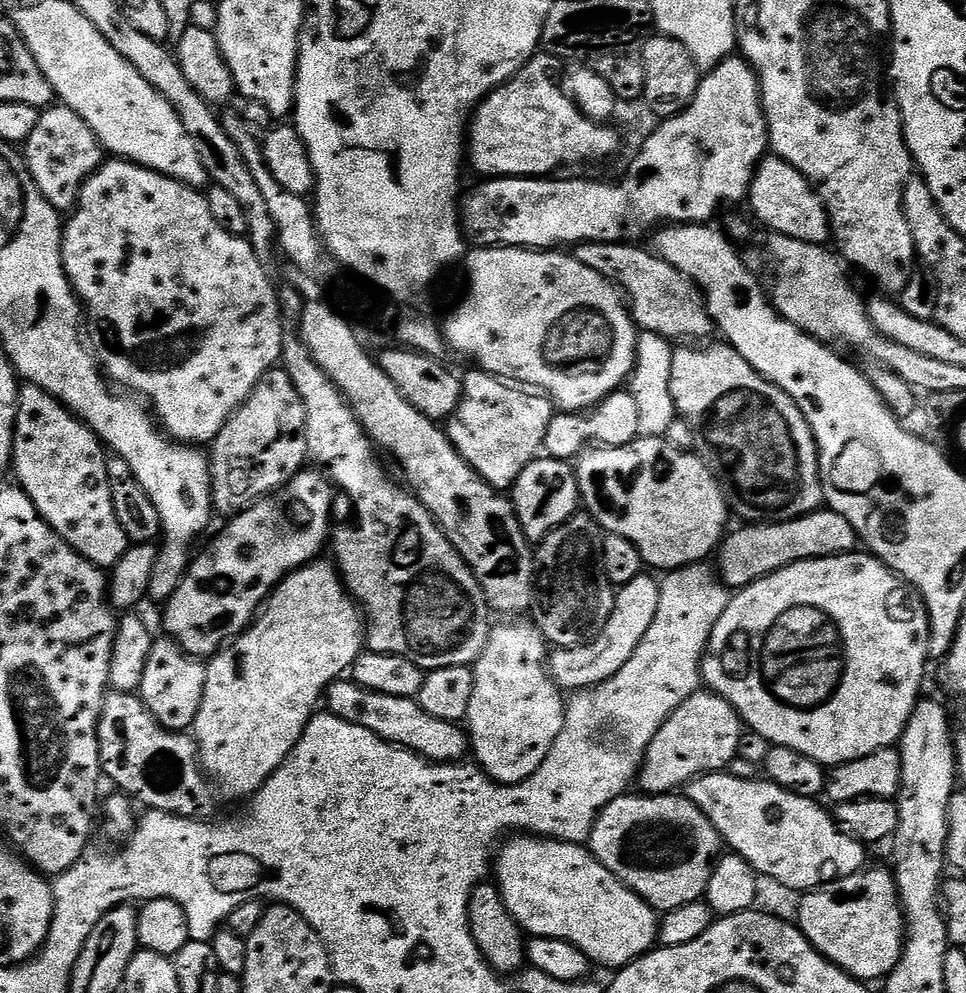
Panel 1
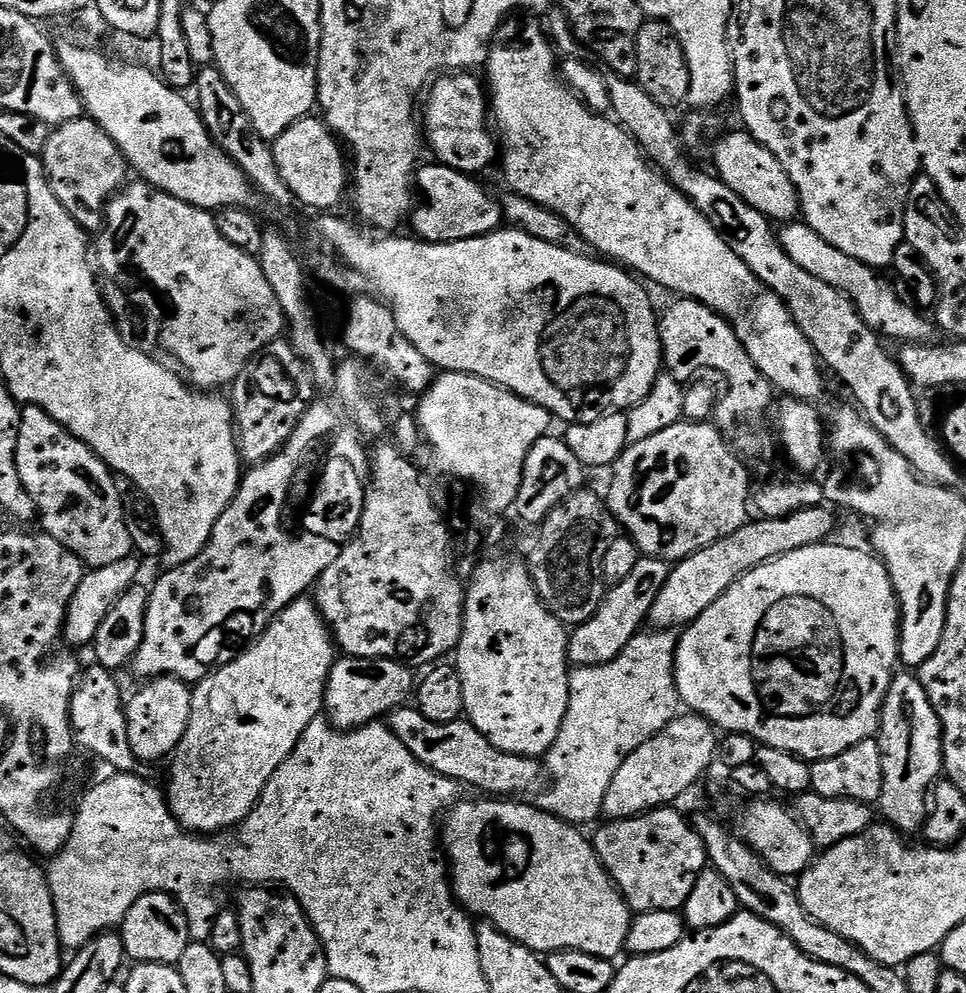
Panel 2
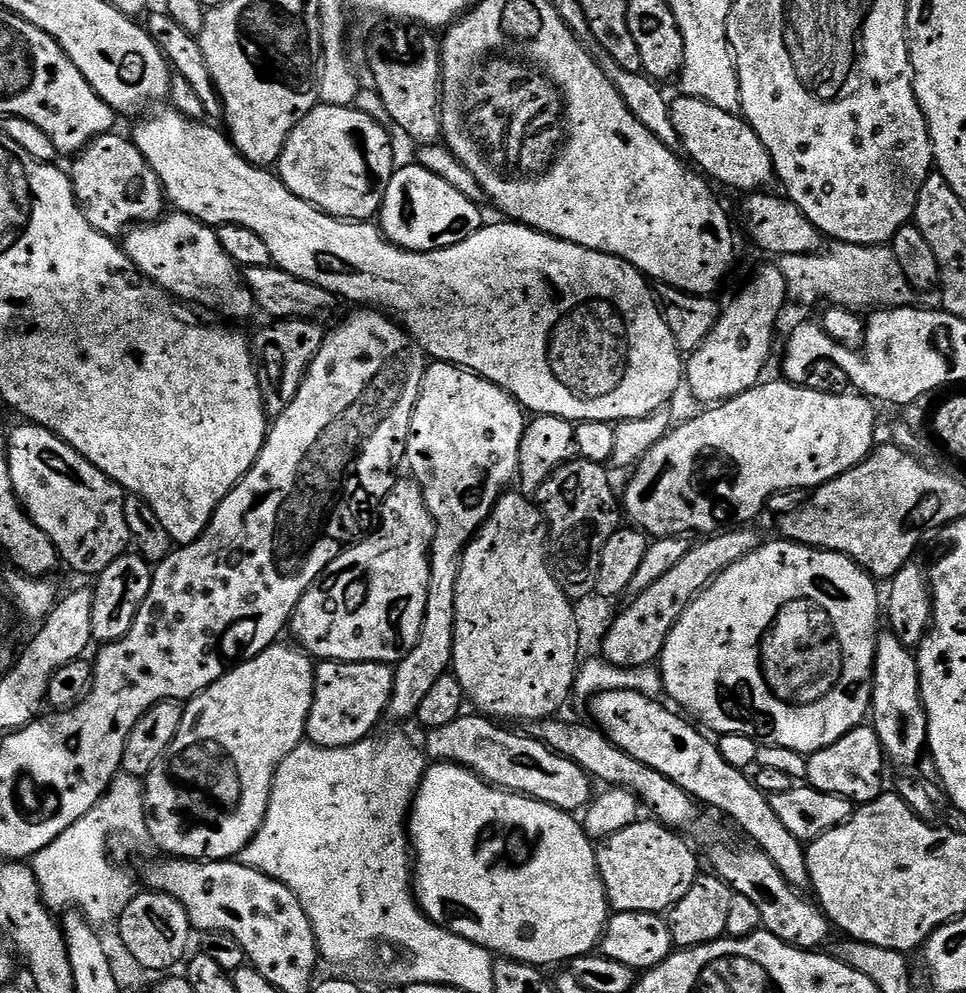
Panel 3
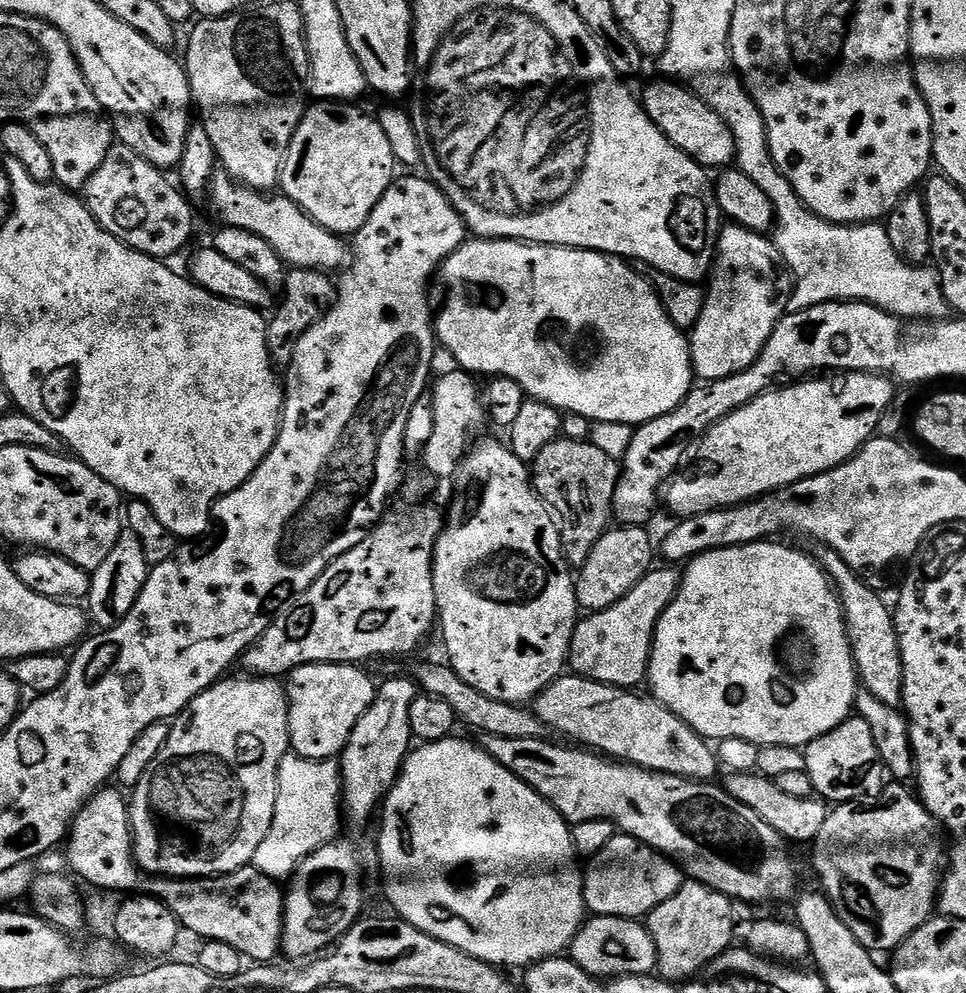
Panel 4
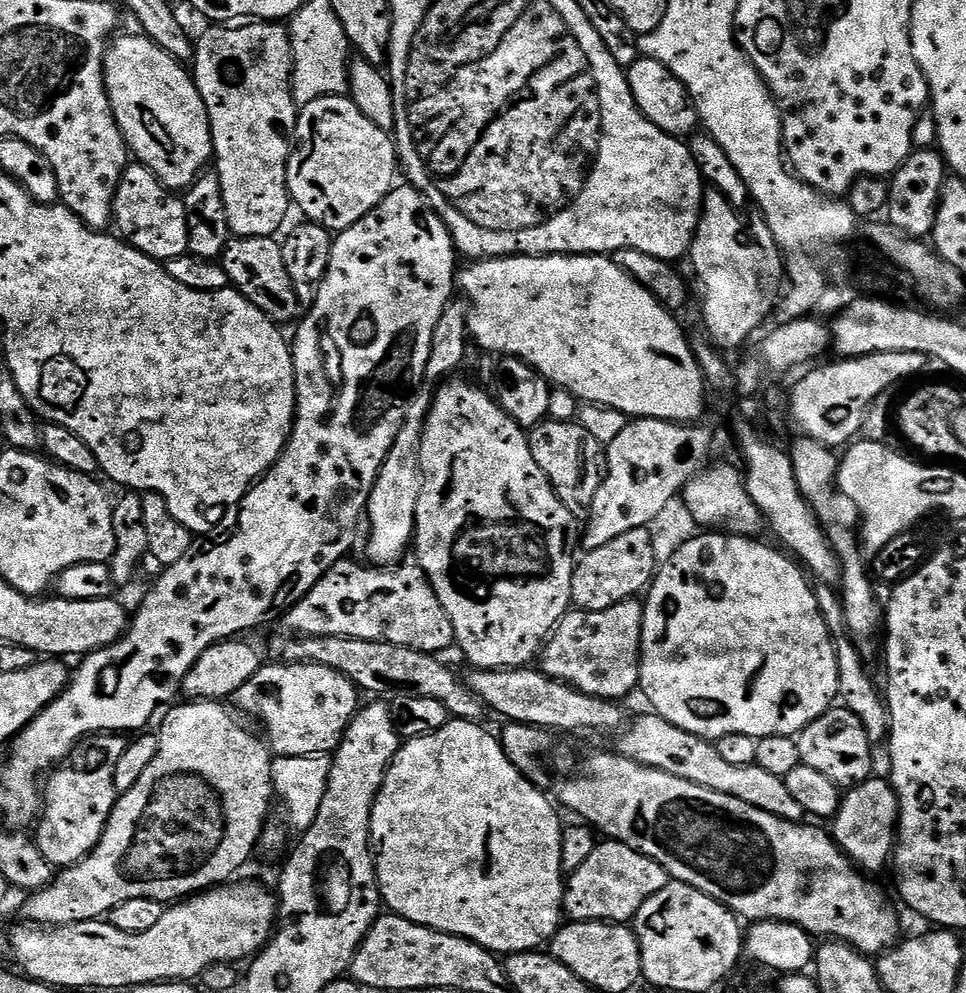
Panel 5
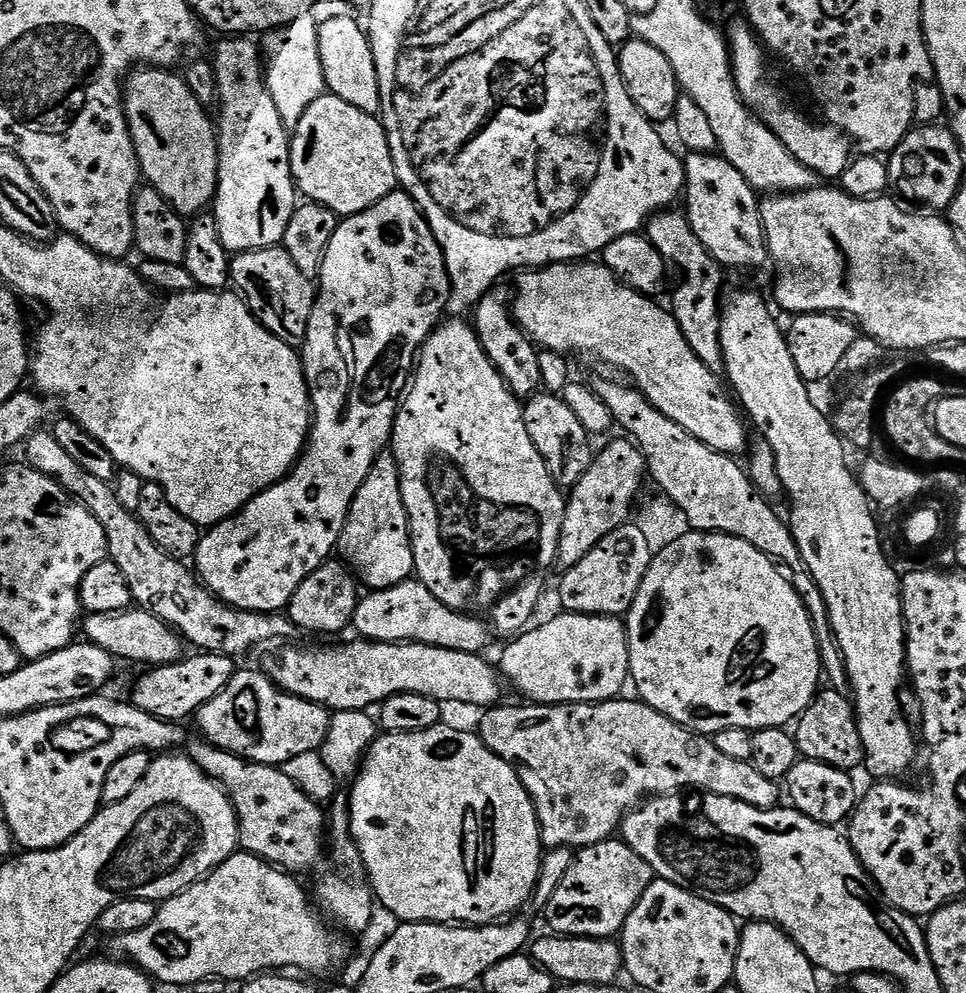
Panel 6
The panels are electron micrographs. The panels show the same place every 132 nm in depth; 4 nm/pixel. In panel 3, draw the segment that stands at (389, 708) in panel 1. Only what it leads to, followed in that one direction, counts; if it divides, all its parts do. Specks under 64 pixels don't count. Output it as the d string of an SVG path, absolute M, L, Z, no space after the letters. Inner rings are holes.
M461 714L454 722L433 728L427 733L426 752L433 761L460 764L481 776L487 784L504 788L507 792L532 796L536 800L553 804L555 808L560 808L564 812L576 814L587 809L592 803L594 781L574 762L562 758L557 752L552 752L531 735L519 736L516 732L507 732L506 729L499 728L504 726L495 719L483 714L468 715Z

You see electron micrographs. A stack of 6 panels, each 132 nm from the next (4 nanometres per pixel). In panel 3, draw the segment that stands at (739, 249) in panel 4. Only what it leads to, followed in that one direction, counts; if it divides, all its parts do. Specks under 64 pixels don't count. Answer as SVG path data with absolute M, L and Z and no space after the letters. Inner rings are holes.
M772 263L758 269L752 281L728 305L723 305L708 337L686 360L686 388L692 391L694 399L701 400L704 406L715 406L761 383L764 363L772 352L776 319L787 300L786 278Z

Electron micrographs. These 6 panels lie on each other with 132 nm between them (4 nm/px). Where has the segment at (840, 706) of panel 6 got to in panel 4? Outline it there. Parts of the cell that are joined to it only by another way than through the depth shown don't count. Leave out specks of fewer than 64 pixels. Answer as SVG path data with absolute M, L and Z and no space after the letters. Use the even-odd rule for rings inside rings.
M851 715L830 734L814 738L814 742L804 745L806 772L812 783L813 793L833 805L849 804L852 800L872 800L882 794L886 783L884 763L878 754L874 734L862 717Z

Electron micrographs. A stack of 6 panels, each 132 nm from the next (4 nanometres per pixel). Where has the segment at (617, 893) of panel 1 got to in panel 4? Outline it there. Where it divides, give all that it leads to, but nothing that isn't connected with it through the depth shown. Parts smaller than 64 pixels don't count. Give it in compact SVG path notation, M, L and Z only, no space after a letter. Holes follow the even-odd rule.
M456 739L430 740L413 747L396 777L396 784L389 790L382 805L384 821L380 824L380 868L384 871L384 892L396 911L393 913L434 939L504 970L524 970L537 964L539 960L549 960L551 956L567 953L586 919L585 873L582 868L580 872L581 861L572 841L572 828L549 800L543 800L529 784L510 774L510 770L506 770L506 766L502 766L491 754L485 752L479 743L471 744L468 740Z

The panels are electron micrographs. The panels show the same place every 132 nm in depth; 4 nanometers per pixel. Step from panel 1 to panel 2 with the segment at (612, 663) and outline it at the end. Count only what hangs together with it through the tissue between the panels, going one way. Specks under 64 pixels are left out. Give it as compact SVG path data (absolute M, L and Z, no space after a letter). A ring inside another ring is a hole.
M641 555L638 566L622 582L611 585L605 591L604 600L598 610L584 624L575 625L568 638L568 659L573 665L585 668L598 666L618 658L628 643L645 627L651 617L654 598L658 598L658 590L666 586L666 578L670 578L673 565L666 560L653 556Z

